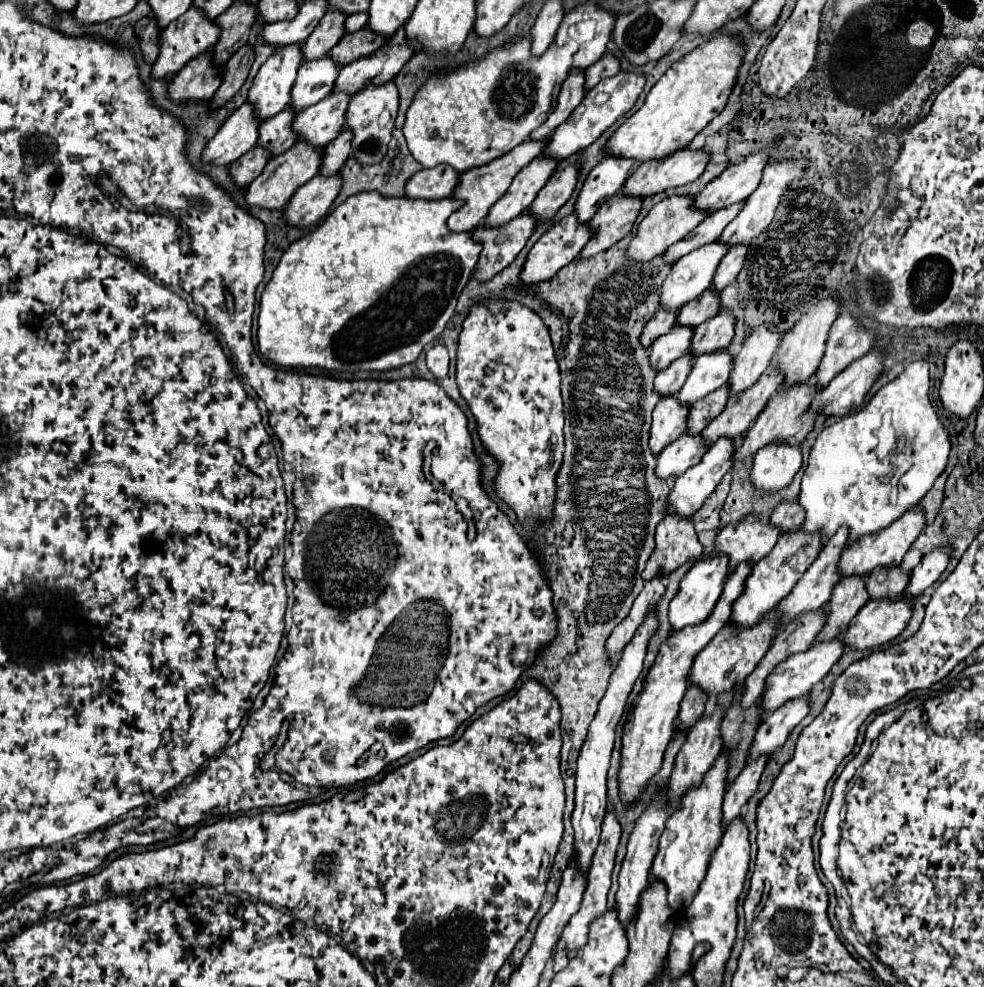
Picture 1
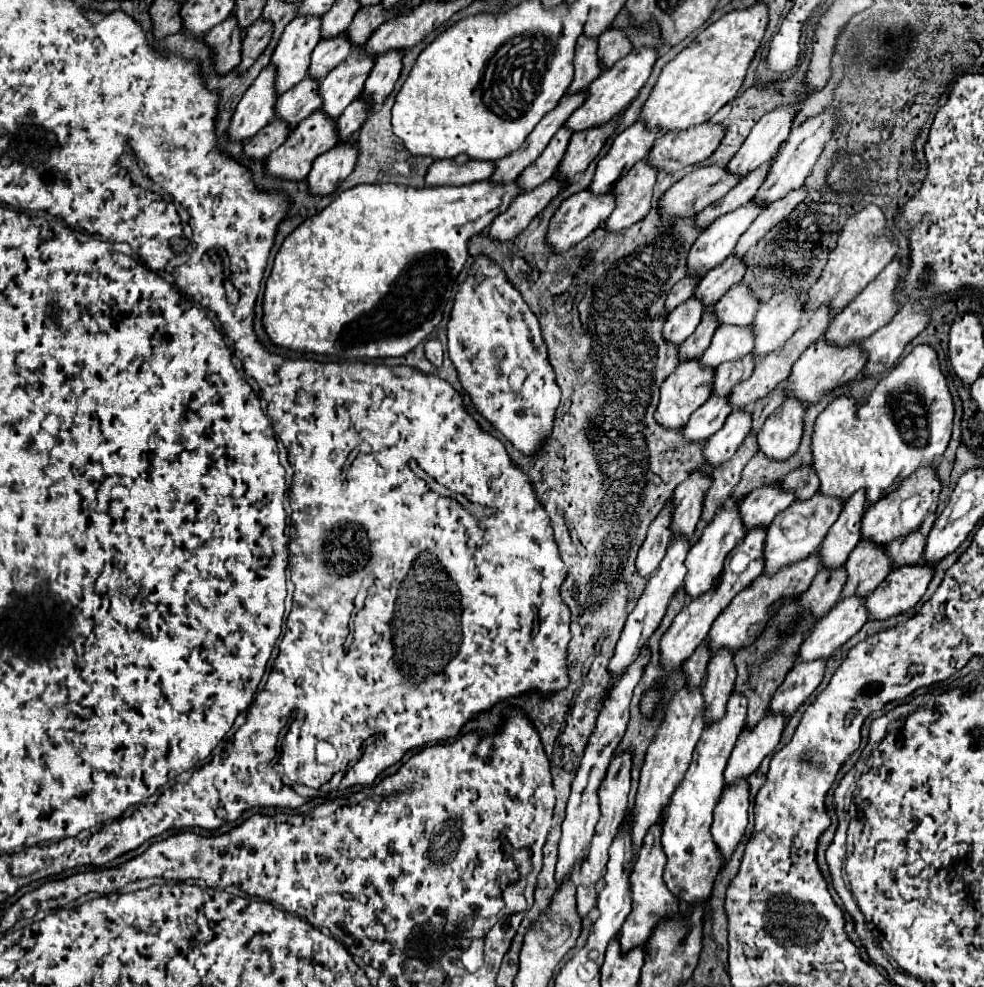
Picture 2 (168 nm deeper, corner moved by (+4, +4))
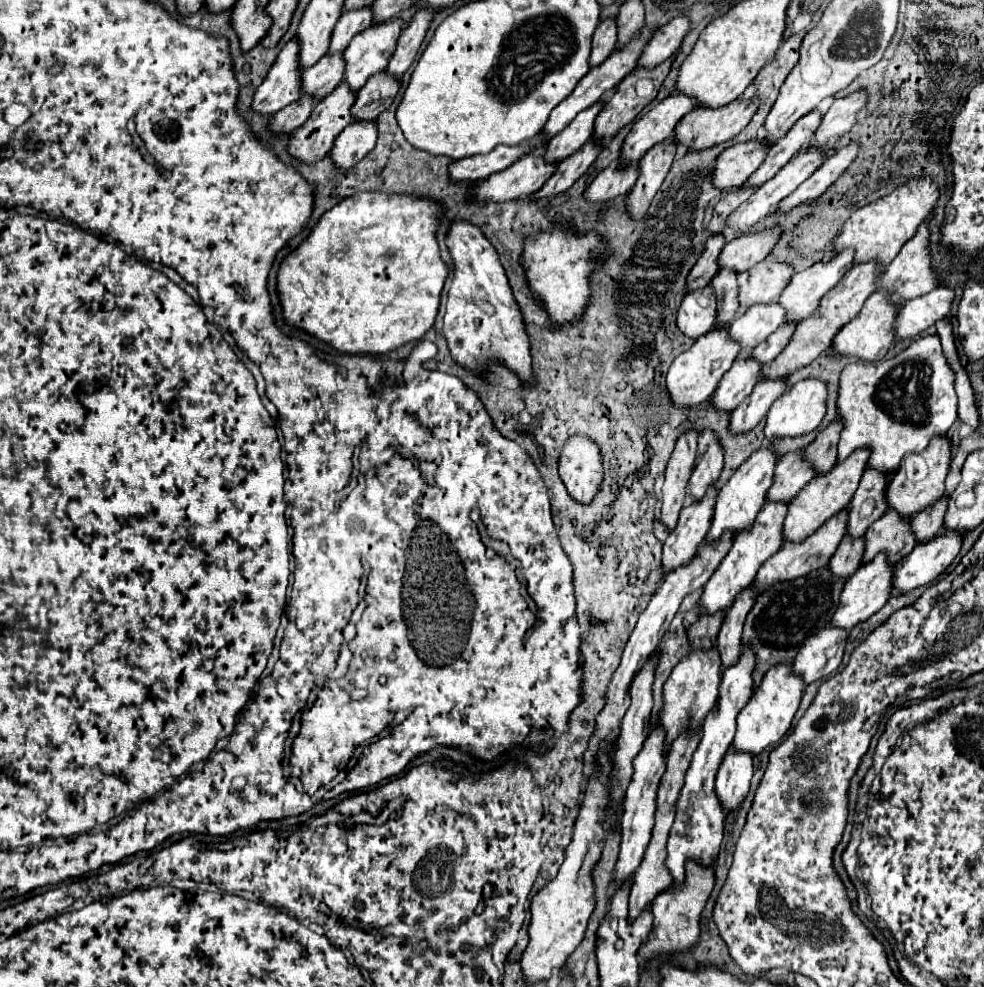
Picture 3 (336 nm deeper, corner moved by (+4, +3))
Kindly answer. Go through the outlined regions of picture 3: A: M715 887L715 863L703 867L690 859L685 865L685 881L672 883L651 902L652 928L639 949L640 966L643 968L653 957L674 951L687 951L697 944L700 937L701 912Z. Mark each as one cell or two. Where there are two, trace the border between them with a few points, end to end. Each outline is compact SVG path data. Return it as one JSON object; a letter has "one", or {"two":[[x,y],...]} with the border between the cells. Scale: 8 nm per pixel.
{"A":"one"}

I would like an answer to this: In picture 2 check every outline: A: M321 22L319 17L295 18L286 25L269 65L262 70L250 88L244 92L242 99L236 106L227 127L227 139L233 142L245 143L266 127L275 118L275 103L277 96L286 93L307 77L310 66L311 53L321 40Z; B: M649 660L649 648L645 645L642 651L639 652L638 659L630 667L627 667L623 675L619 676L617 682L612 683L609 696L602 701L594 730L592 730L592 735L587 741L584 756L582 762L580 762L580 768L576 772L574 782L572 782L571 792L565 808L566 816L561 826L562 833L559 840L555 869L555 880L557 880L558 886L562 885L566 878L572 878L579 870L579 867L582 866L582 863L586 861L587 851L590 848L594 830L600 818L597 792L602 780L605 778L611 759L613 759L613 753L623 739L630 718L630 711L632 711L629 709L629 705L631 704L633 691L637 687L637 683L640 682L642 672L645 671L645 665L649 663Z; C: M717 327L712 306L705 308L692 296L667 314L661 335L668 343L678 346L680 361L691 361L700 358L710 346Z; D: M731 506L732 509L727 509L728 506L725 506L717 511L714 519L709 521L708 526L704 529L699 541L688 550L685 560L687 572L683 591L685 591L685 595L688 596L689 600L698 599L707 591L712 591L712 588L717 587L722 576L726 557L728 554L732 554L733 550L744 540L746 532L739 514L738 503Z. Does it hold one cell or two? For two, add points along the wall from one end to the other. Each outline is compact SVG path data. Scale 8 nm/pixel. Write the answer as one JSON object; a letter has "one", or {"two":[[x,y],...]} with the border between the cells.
{"A":{"two":[[269,65],[274,68],[274,90],[276,96]]},"B":"one","C":{"two":[[705,308],[693,331],[677,345]]},"D":"one"}

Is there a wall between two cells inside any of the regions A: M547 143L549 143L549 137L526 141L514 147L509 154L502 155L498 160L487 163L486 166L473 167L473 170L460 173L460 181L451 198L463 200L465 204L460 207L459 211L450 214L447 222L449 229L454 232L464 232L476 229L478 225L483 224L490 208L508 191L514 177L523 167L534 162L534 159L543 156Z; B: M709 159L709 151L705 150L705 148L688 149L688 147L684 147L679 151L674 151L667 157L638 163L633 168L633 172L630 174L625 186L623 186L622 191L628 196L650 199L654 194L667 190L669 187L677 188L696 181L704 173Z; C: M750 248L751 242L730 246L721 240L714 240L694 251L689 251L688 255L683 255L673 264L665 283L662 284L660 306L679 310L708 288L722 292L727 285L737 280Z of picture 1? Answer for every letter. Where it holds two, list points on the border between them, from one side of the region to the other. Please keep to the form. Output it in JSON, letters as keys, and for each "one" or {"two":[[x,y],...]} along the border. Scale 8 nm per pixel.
{"A":"one","B":"one","C":{"two":[[731,246],[713,274],[711,287]]}}

